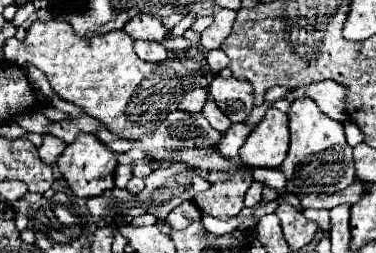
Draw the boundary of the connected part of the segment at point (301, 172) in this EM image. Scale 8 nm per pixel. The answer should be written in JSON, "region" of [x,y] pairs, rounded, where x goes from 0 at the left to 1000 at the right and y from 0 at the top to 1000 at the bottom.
{"region":[[[801,383],[774,407],[769,447],[769,510],[774,510],[774,565],[769,605],[742,660],[763,708],[763,763],[801,771],[801,763],[896,763],[928,739],[944,715],[944,660],[939,660],[939,589],[918,557],[918,518],[902,478],[880,478],[859,455],[843,415]]]}

